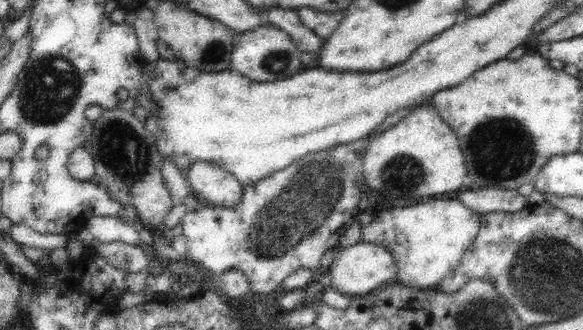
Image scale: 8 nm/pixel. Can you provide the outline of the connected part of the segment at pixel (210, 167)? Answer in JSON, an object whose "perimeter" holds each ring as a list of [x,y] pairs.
{"perimeter":[[[194,162],[185,179],[192,194],[204,197],[214,206],[233,208],[243,192],[243,185],[234,176],[212,162]]]}

